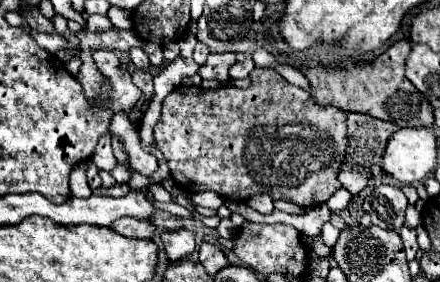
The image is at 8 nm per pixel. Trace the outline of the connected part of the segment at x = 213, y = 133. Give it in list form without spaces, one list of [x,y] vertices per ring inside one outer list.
[[[254,68],[250,72],[250,80],[252,80],[252,86],[242,90],[242,88],[236,88],[236,86],[222,86],[218,90],[204,90],[204,88],[196,88],[196,86],[178,86],[176,90],[172,90],[166,98],[164,98],[164,104],[162,104],[162,116],[158,120],[158,124],[154,126],[154,138],[164,154],[164,158],[168,160],[168,168],[170,168],[170,176],[174,178],[174,182],[188,190],[188,192],[202,192],[202,190],[212,190],[216,192],[218,196],[222,196],[224,200],[236,200],[236,202],[244,202],[244,200],[250,200],[252,196],[256,194],[268,194],[272,196],[274,200],[286,200],[286,202],[292,202],[296,206],[302,206],[302,208],[312,208],[312,206],[318,206],[322,202],[326,202],[342,184],[336,180],[338,176],[338,166],[342,162],[342,148],[346,146],[346,114],[334,106],[320,106],[312,100],[306,100],[306,102],[300,102],[300,100],[294,100],[296,96],[310,96],[304,88],[300,86],[294,86],[290,82],[286,82],[276,70],[272,68]]]

